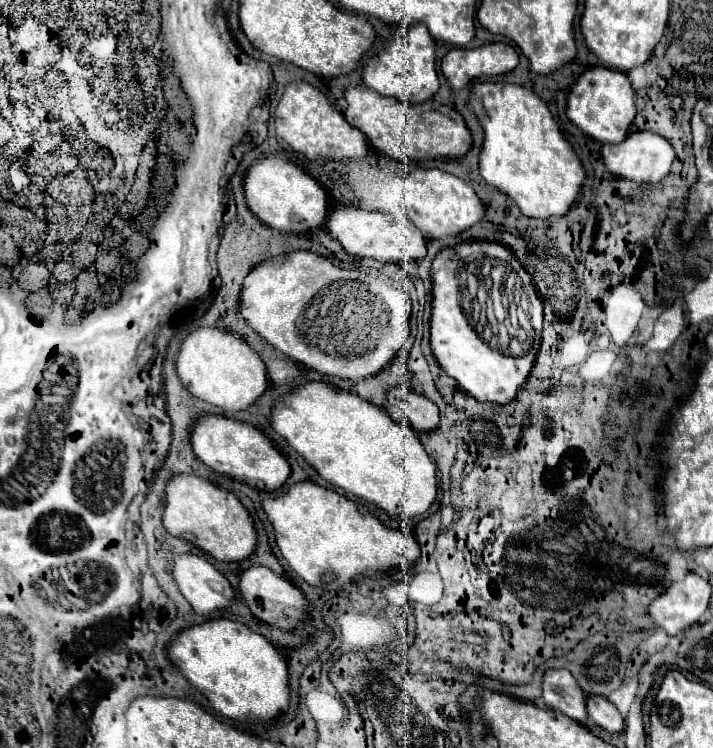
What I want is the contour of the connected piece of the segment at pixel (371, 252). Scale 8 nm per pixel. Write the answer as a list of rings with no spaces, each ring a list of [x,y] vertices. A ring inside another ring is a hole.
[[[336,206],[326,218],[326,228],[352,256],[366,256],[380,262],[410,262],[426,256],[426,236],[408,218],[394,220],[382,212]]]

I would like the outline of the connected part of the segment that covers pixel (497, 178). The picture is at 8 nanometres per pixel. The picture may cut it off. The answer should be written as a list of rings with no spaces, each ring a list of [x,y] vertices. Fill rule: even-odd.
[[[474,82],[468,106],[478,118],[484,142],[478,154],[480,176],[516,202],[532,218],[562,216],[576,202],[584,168],[562,136],[548,106],[530,88],[508,82]]]

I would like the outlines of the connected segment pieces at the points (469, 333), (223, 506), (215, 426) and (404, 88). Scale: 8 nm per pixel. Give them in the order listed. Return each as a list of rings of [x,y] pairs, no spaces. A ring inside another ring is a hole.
[[[474,240],[474,242],[466,242],[462,246],[454,246],[454,248],[444,248],[438,252],[438,256],[434,258],[432,262],[432,270],[430,270],[430,276],[432,276],[432,284],[434,284],[434,290],[432,290],[432,316],[430,316],[430,346],[432,346],[432,354],[434,358],[438,360],[440,368],[452,376],[460,388],[464,392],[468,392],[470,396],[474,396],[476,400],[480,402],[494,402],[494,404],[508,404],[516,392],[522,388],[522,384],[526,382],[528,374],[530,374],[530,368],[536,360],[536,354],[538,354],[538,336],[542,332],[542,320],[544,320],[544,304],[540,300],[540,294],[536,292],[534,284],[532,284],[532,278],[530,274],[524,270],[524,266],[516,260],[514,252],[504,246],[504,244],[498,244],[498,242],[486,242],[486,240]],[[470,256],[494,256],[494,258],[500,258],[502,262],[506,262],[508,266],[514,268],[516,272],[516,278],[520,280],[520,286],[518,286],[518,302],[516,304],[516,310],[518,310],[518,316],[516,316],[516,310],[510,310],[512,316],[508,320],[494,320],[494,318],[488,318],[488,312],[486,312],[486,304],[482,306],[484,312],[480,312],[480,302],[476,298],[476,292],[474,288],[470,288],[470,274],[464,272],[464,276],[460,276],[460,284],[458,284],[458,272],[460,268],[466,268],[468,266],[468,258]]]
[[[172,476],[166,488],[164,528],[178,538],[202,548],[210,556],[222,562],[238,562],[252,554],[256,546],[256,530],[242,502],[212,482],[200,476]]]
[[[206,414],[200,420],[196,420],[196,428],[192,428],[192,448],[206,466],[252,488],[276,490],[290,476],[290,466],[286,458],[272,446],[272,442],[258,428],[226,416]]]
[[[412,24],[408,28],[396,30],[392,34],[390,42],[384,46],[384,50],[372,58],[368,58],[368,62],[364,64],[364,70],[362,70],[362,80],[368,88],[376,90],[378,94],[394,96],[406,104],[420,104],[420,102],[432,98],[438,90],[438,74],[436,74],[436,46],[434,46],[434,40],[432,40],[428,28],[424,24]]]

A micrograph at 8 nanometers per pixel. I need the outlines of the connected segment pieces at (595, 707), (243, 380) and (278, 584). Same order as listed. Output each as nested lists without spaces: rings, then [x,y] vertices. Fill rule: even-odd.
[[[588,696],[586,698],[586,712],[606,732],[622,732],[624,730],[624,718],[616,710],[616,706],[610,704],[602,696]]]
[[[210,326],[196,328],[180,342],[176,368],[182,384],[196,398],[230,412],[248,408],[268,386],[262,358],[236,334]]]
[[[250,566],[248,570],[244,570],[240,574],[238,590],[258,620],[262,620],[270,626],[282,628],[282,630],[296,628],[304,620],[304,614],[308,610],[308,602],[302,596],[302,592],[294,584],[290,584],[286,578],[276,576],[272,570],[264,568],[264,566]]]

